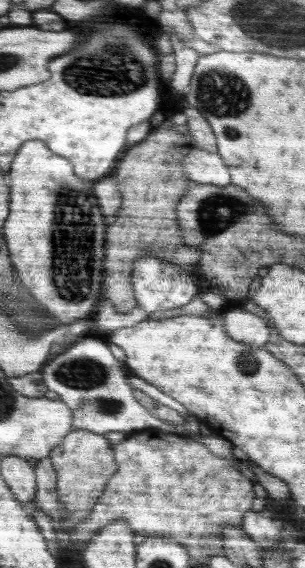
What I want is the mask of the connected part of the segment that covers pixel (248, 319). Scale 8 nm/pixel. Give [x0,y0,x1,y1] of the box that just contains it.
[222,307,270,347]

